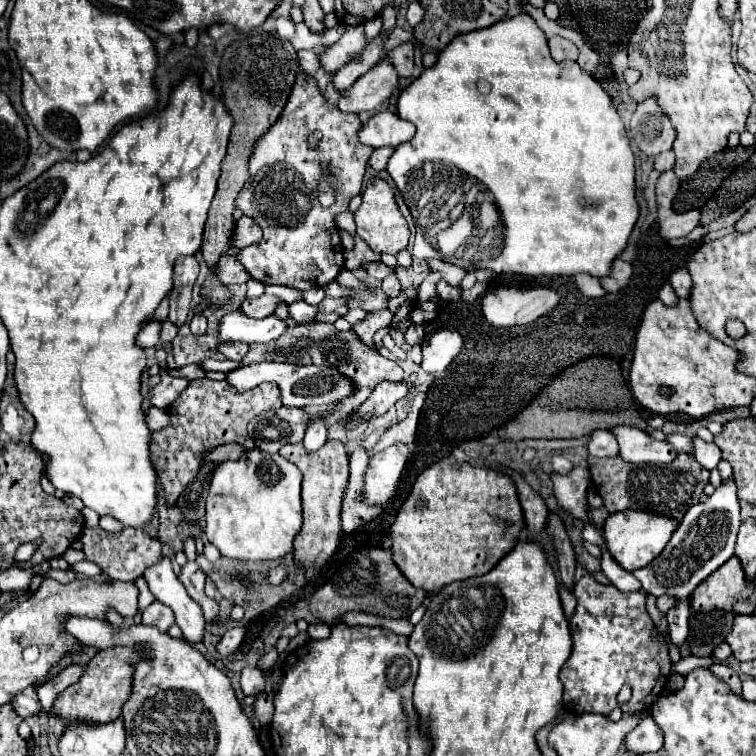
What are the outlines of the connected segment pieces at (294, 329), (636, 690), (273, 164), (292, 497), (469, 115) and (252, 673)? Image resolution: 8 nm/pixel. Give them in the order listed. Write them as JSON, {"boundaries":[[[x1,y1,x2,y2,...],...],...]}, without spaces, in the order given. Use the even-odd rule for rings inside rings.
{"boundaries":[[[310,322,310,324,306,324,306,326,288,326,288,328,286,328,286,334,282,334,282,338,274,340,272,344,268,344,268,346,264,348,264,352,262,352,262,344,254,344,254,346,250,346,250,350,248,350,246,358,242,360,242,364,252,364,252,362,260,362,260,360,290,360,290,362,296,362,296,364,330,366,330,368,336,368,342,376,346,376,346,378,352,382,354,392,352,392,348,398,338,400,336,406,332,408,332,412,326,412,326,414,322,414,322,416,314,416,314,418,310,418,310,422,314,422,316,418,322,418,322,420,326,422,328,428,330,428,332,424,344,420,344,418,346,418,356,406,360,406,380,382,384,382,384,380,388,380,388,382,402,382,402,380,404,380,404,372,402,372,402,368,400,368,396,362,384,358,382,354,372,352,366,344,362,344,362,340,356,336,354,330,340,332,340,330,334,328,334,324,326,324,326,322],[302,336,310,336,310,338,314,340,314,344,312,344,312,348,310,348,304,356,300,356,298,360,296,360,296,356,282,356,282,358,276,358,276,356,268,354,272,348,292,346,292,344,296,342,296,338,302,338]],[[586,574,580,582,574,584,572,594,576,596,576,612,570,618,570,634,572,634,572,654,566,660,566,664,560,670,560,680,564,684,564,706,566,710,574,714,602,714,608,716,614,708,622,708,624,714,638,714,644,710,650,710,658,696,662,696,668,676,670,676,670,656,668,656,668,644,662,638,662,642,652,640,652,630,656,628,650,620,644,598,646,594,640,592,620,592,612,584,604,586,594,580,594,576],[624,684,630,684,632,698,626,704,618,704,616,696]],[[300,78,294,84,294,90,280,114,280,118,270,126,266,134,262,134,252,150,252,156,248,160,250,180,242,188,242,194,236,198,236,208,242,210,244,216,252,218,264,232,262,242,252,244,248,248,242,248,234,258,244,266,244,270,262,284,278,284,288,286,300,292,312,290,312,288,324,288,328,286,338,272,344,268,344,256,340,246,340,234,336,228,336,214,342,214,348,210,348,202,352,196,360,194,362,178,366,172,366,160,370,158,372,150,370,146,362,146,356,138,360,118,356,114,344,114,336,106,328,104,324,96,320,94,316,82,312,78],[320,130,324,140,320,140,316,146,310,146,308,136,310,132],[324,174,330,174,334,178,334,196,336,202,330,208,320,206,320,190,318,182]],[[258,448,242,454,236,462,222,462,212,470,210,488,206,496,206,536,220,550,222,556,236,558,242,562,264,562,284,558,292,552,294,534,302,526,302,504,300,504,300,470,286,462,280,454,268,454]],[[520,14,520,16,514,16,514,18,504,18,504,20,502,20,502,22,496,22,496,24,494,24,494,26,490,26,490,28,482,28,482,30,474,30,474,32,466,32,466,34,458,34,458,36,456,36,456,38,454,38,454,40,452,40,452,42,450,42,450,44,448,44,448,46,446,46,446,48,444,48,444,50,442,50,442,52,440,52,440,54,438,54,438,60,436,60,436,64,434,64,434,66,430,66,430,68,426,68,426,70,424,70,424,72,422,72,422,74,420,74,420,78,416,78,416,80,414,80,414,82,412,82,412,84,410,84,410,86,408,86,408,88,406,88,406,90,404,90,404,92,402,92,402,94,400,94,400,98,398,98,398,104,396,104,396,108,398,108,398,116,400,116,400,118,404,118,404,120,410,120,410,122,414,122,414,126,416,126,416,134,414,134,414,138,412,138,412,140,408,140,408,142,404,142,404,144,400,144,400,146,396,146,396,150,394,150,394,154,392,154,392,156,390,156,390,160,388,160,388,166,386,166,386,170,388,170,388,174,390,174,390,178,392,178,392,180,394,180,394,184,396,184,396,188,398,188,398,190,400,190,400,194,402,194,402,198,404,198,404,202,406,202,406,204,408,204,408,208,410,208,410,212,412,212,412,218,420,218,420,214,422,214,422,218,420,218,420,224,416,224,416,248,414,248,414,252,412,252,412,254,414,254,414,256,416,256,416,258,422,258,422,260,428,260,428,258,440,258,440,260,446,260,446,262,450,262,450,264,456,264,456,266,462,266,462,268,466,268,466,270,476,270,476,268,486,268,486,266,494,266,494,270,496,270,496,272,498,272,498,274,524,274,524,276,574,276,574,274,578,274,578,272,588,272,588,274,592,274,592,276,596,276,596,278,600,278,600,276,602,276,602,274,608,274,608,270,610,270,610,262,612,262,612,260,614,260,614,258,616,258,616,256,618,256,618,254,620,254,620,252,622,252,622,250,624,250,624,246,626,246,626,240,628,240,628,236,630,236,630,232,632,232,632,228,634,228,634,222,636,222,636,218,638,218,638,204,636,204,636,196,634,196,634,154,632,154,632,150,630,150,630,142,628,142,628,136,626,136,626,130,624,130,624,124,622,124,622,120,620,120,620,116,618,116,618,112,616,112,616,108,614,108,614,106,612,106,612,100,610,100,610,96,608,96,608,94,606,94,606,92,604,92,604,88,602,88,602,86,600,86,600,84,598,84,598,82,596,82,596,78,594,78,594,76,590,76,590,74,588,74,588,72,584,72,584,70,580,70,580,66,578,66,578,64,576,64,576,62,564,62,564,64,558,64,558,62,554,62,554,60,552,60,552,56,550,56,550,50,548,50,548,44,546,44,546,36,544,36,544,32,542,32,542,30,540,30,540,28,538,28,538,24,536,24,536,22,534,22,534,18,532,18,532,16,528,16,528,14],[422,162,438,162,438,166,430,166,430,168,424,168,424,166,422,166],[430,170,432,170,432,172,434,172,434,170,436,170,436,176,434,176,434,180,436,180,436,188,432,188,432,192,428,192,428,202,426,202,426,190,430,190,430,182,426,182,426,174,430,174],[468,180,476,180,476,182,478,182,478,184,480,184,480,186,484,186,484,188,486,188,486,202,494,202,494,206,496,206,496,212,498,212,498,216,500,216,500,222,502,222,502,226,504,226,504,230,502,230,502,232,482,232,482,220,484,220,484,214,474,214,474,232,472,232,472,238,468,238,468,240,466,240,466,242,464,242,464,244,462,244,462,246,460,246,460,248,458,248,458,250,456,250,456,254,454,254,454,256,442,256,442,254,440,254,440,252,438,252,438,242,436,242,436,238,434,238,434,236,430,236,430,234,432,234,432,232,434,232,434,226,436,226,436,224,438,224,438,222,442,222,442,220,446,220,446,218,448,218,448,214,450,214,450,210,452,210,452,208,454,208,454,206,456,206,456,204,458,204,458,202,460,202,460,200,462,200,462,198,464,198,464,200,466,200,466,192,464,192,464,184,466,184,466,182,468,182],[434,214,440,214,440,220,438,220,438,222,436,222,436,218,434,218]],[[246,666,240,674,240,688,244,694,260,694,264,690,264,678,258,668]]]}

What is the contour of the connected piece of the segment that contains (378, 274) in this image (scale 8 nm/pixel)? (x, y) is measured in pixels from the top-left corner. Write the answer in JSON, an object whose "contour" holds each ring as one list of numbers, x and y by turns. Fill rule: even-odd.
{"contour":[[372,262,372,264,366,264,364,268,366,268,366,272,368,272,372,278,376,278,376,280,384,280,386,276,396,274,396,270,388,268,388,266,382,264,382,262]]}

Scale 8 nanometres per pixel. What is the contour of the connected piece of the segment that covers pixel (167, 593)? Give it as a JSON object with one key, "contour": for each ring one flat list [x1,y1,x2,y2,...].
{"contour":[[162,556,158,562,144,570,144,578,154,598,172,608,176,624,180,626,184,638,188,642,200,642,206,624,202,608,186,594,186,588,178,582,172,570,172,560,168,556]]}

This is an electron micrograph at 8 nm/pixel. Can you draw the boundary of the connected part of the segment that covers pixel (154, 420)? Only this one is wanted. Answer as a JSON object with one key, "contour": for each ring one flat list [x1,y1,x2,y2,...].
{"contour":[[148,408,148,412,146,412,146,426,148,426,152,432,162,430,168,422,170,422,170,418,168,418,168,412,166,412,166,410]]}

